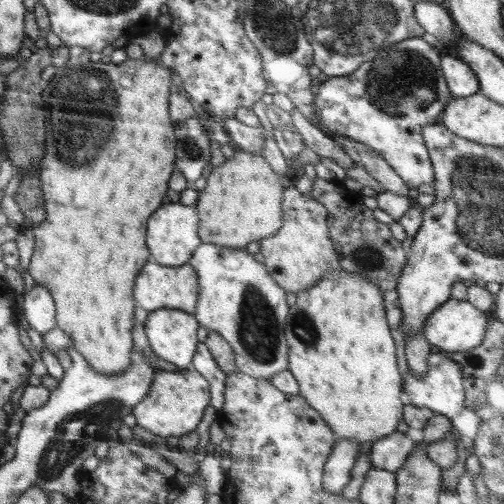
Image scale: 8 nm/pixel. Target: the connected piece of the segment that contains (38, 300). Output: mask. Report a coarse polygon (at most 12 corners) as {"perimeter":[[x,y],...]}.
{"perimeter":[[50,289],[23,293],[24,323],[41,335],[57,324]]}

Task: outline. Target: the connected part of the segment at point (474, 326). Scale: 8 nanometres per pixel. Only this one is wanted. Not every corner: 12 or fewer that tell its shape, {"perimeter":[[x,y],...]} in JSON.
{"perimeter":[[447,300],[428,315],[424,336],[436,351],[480,345],[491,313]]}

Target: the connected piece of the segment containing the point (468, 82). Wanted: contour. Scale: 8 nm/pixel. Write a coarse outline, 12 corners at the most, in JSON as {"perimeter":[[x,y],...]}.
{"perimeter":[[456,56],[441,67],[453,97],[479,92],[475,72]]}

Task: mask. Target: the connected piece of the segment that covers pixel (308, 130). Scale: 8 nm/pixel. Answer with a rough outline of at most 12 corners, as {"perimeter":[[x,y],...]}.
{"perimeter":[[289,116],[305,146],[349,170],[355,162],[339,144],[302,116]]}

